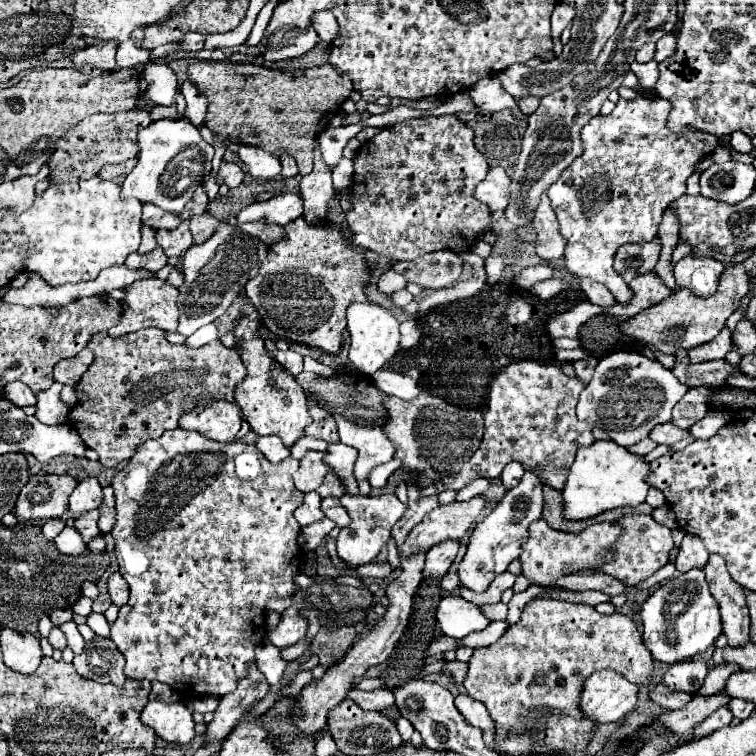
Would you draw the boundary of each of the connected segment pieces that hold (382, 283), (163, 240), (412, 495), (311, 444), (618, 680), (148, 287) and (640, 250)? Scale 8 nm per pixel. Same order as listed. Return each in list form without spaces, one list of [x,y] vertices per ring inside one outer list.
[[[388,270],[388,272],[384,272],[384,274],[380,276],[380,280],[378,280],[378,290],[384,292],[384,294],[392,294],[392,292],[396,292],[396,290],[406,288],[406,284],[408,284],[408,280],[406,280],[402,274],[398,274],[398,272],[394,272],[394,270]]]
[[[182,222],[176,230],[158,230],[156,232],[158,246],[164,248],[166,256],[180,256],[188,246],[194,244],[192,234],[188,230],[188,222]]]
[[[408,484],[408,508],[406,508],[404,516],[398,520],[398,524],[392,528],[392,536],[396,540],[396,546],[400,546],[402,540],[406,540],[408,532],[416,524],[420,524],[424,514],[428,514],[436,506],[438,506],[438,502],[434,496],[424,498],[424,496],[420,496],[420,488],[416,488],[416,484]]]
[[[302,436],[296,444],[292,444],[290,452],[296,460],[300,460],[308,450],[316,450],[316,452],[326,452],[328,444],[324,444],[324,440],[318,440],[316,438],[310,438],[310,436]]]
[[[598,670],[584,684],[580,708],[598,724],[610,724],[634,710],[636,694],[638,686],[620,672]]]
[[[148,278],[148,280],[138,280],[132,286],[126,288],[126,296],[122,300],[124,304],[124,312],[120,316],[120,322],[108,330],[108,336],[122,336],[128,332],[136,332],[136,330],[144,330],[144,328],[160,328],[160,330],[170,330],[176,332],[176,324],[178,324],[178,308],[176,308],[176,288],[170,286],[166,280],[158,280],[158,278]]]
[[[656,236],[654,242],[644,242],[644,244],[624,244],[624,246],[616,252],[616,256],[614,256],[614,268],[616,268],[616,272],[624,278],[624,282],[630,282],[630,280],[634,280],[634,278],[640,276],[640,274],[652,272],[652,268],[654,268],[656,262],[658,262],[660,248],[662,248],[662,246],[660,246],[658,236]]]

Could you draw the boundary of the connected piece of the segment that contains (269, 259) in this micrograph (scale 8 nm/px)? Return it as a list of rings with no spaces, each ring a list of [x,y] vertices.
[[[300,216],[284,226],[284,238],[270,246],[258,276],[246,282],[244,292],[274,336],[336,354],[342,346],[346,310],[356,300],[368,300],[364,288],[370,280],[366,254],[350,248],[336,224],[308,224]]]

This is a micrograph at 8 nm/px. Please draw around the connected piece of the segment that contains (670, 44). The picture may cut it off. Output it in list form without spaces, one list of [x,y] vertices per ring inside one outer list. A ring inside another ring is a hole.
[[[668,34],[668,36],[660,38],[656,54],[654,54],[654,62],[662,62],[664,58],[672,56],[672,52],[676,52],[676,42],[674,40],[676,40],[676,34]]]

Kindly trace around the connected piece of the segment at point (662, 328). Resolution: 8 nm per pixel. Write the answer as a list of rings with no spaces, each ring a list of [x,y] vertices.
[[[730,264],[724,268],[724,272],[720,276],[716,294],[712,294],[708,298],[700,298],[700,296],[694,296],[688,288],[676,288],[660,304],[644,310],[644,312],[640,312],[640,316],[634,316],[632,320],[620,324],[620,330],[626,336],[634,338],[636,342],[640,342],[644,346],[654,346],[656,350],[660,350],[664,354],[676,354],[676,348],[690,350],[708,340],[714,340],[720,334],[720,330],[726,326],[726,320],[730,318],[730,314],[738,310],[740,300],[748,294],[748,288],[750,288],[748,284],[750,284],[748,270],[740,264]]]

